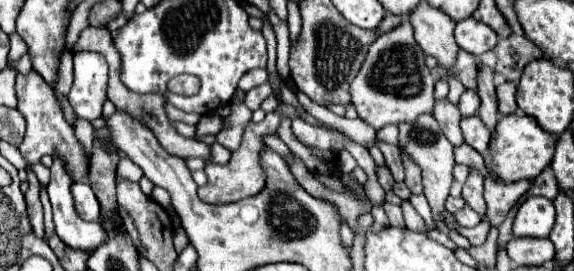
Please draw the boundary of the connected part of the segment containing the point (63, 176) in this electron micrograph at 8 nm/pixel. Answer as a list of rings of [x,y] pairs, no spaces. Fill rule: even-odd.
[[[52,156],[52,158],[54,158],[54,162],[50,166],[52,180],[48,184],[48,196],[52,202],[56,234],[70,248],[96,250],[104,242],[106,234],[98,222],[86,222],[78,216],[78,212],[74,208],[74,198],[70,194],[70,184],[74,180],[66,170],[64,160],[58,156]]]

